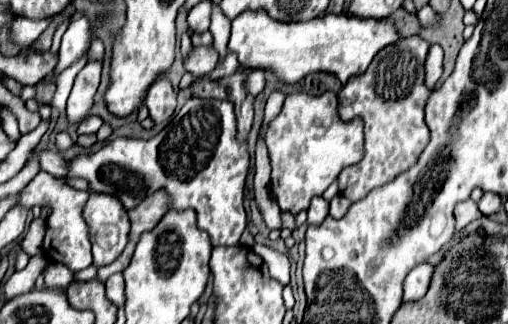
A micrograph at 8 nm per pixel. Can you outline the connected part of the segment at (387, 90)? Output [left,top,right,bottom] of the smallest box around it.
[337,35,429,201]

